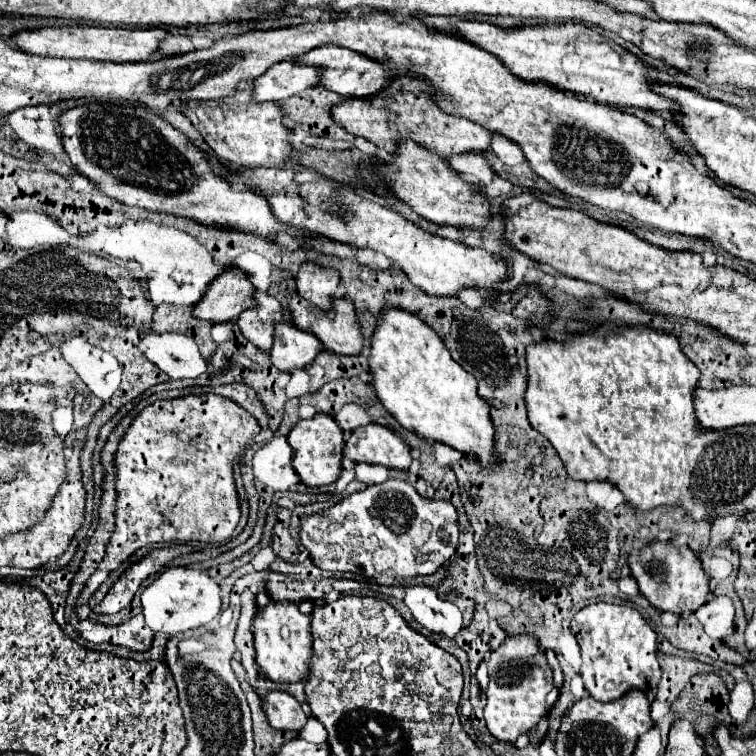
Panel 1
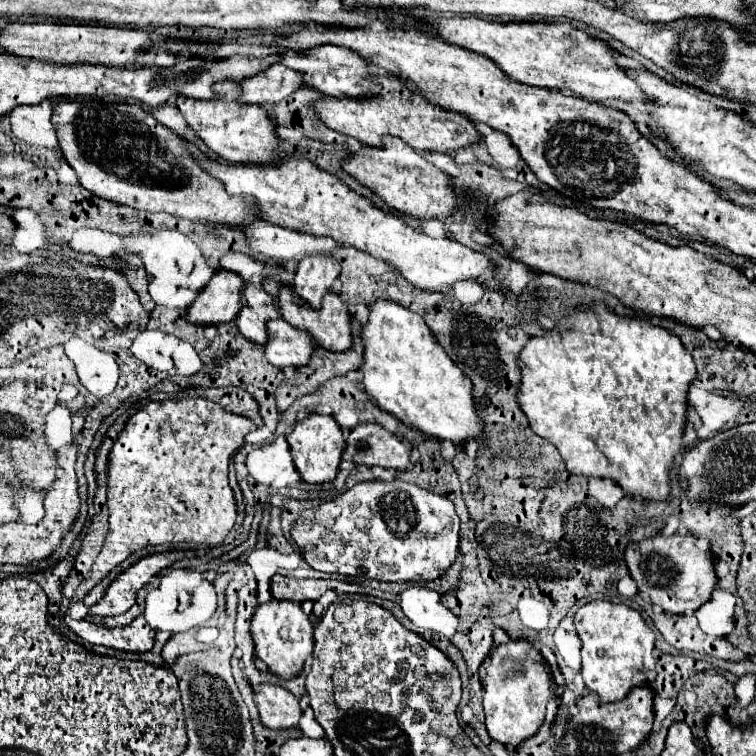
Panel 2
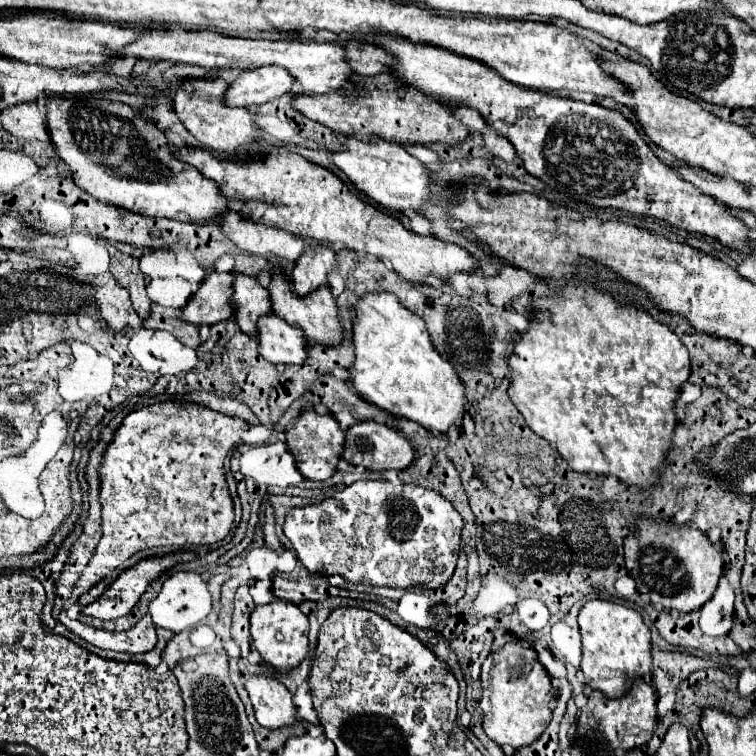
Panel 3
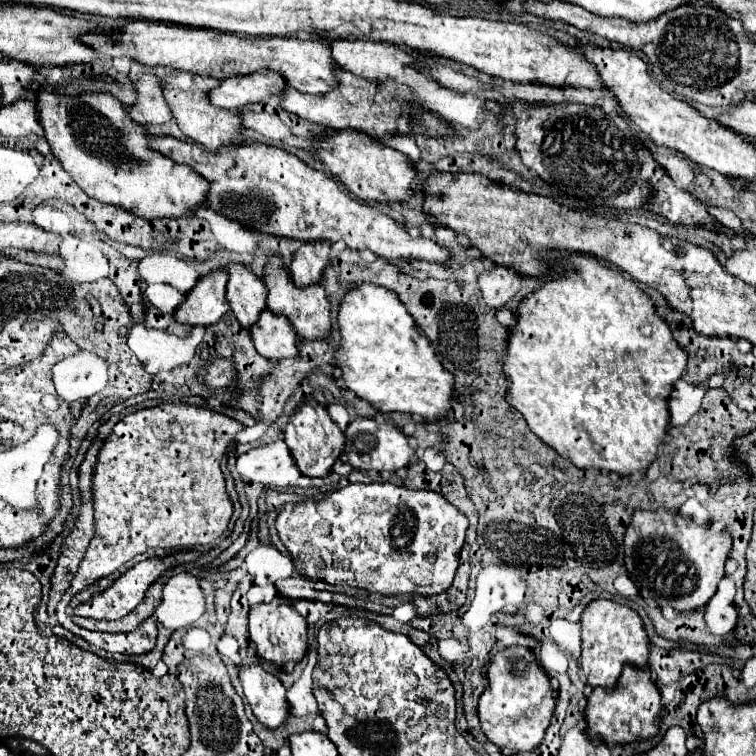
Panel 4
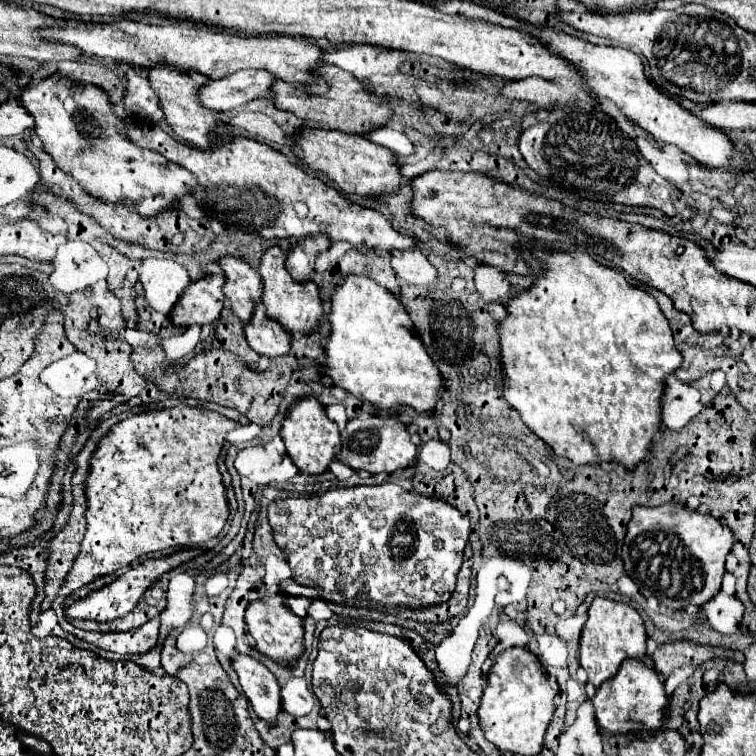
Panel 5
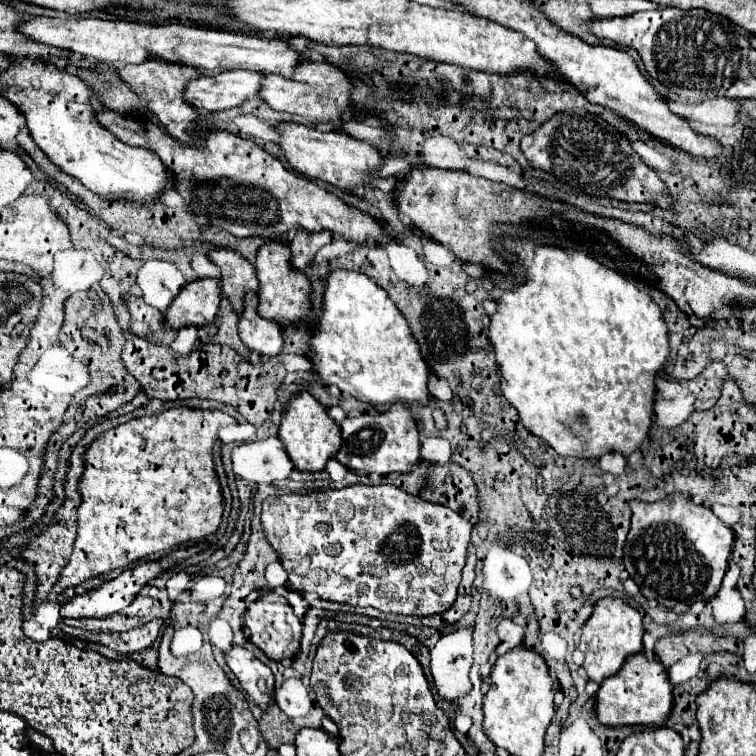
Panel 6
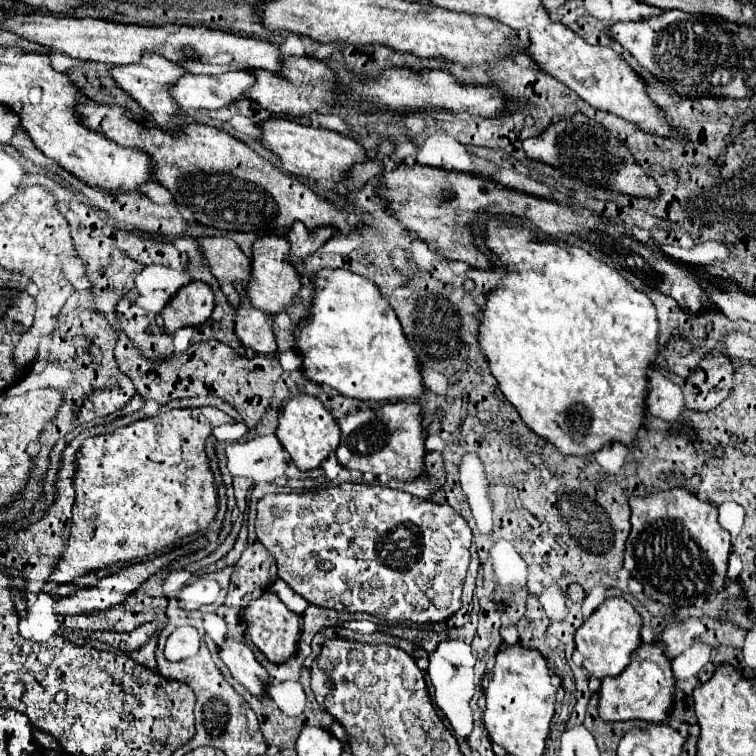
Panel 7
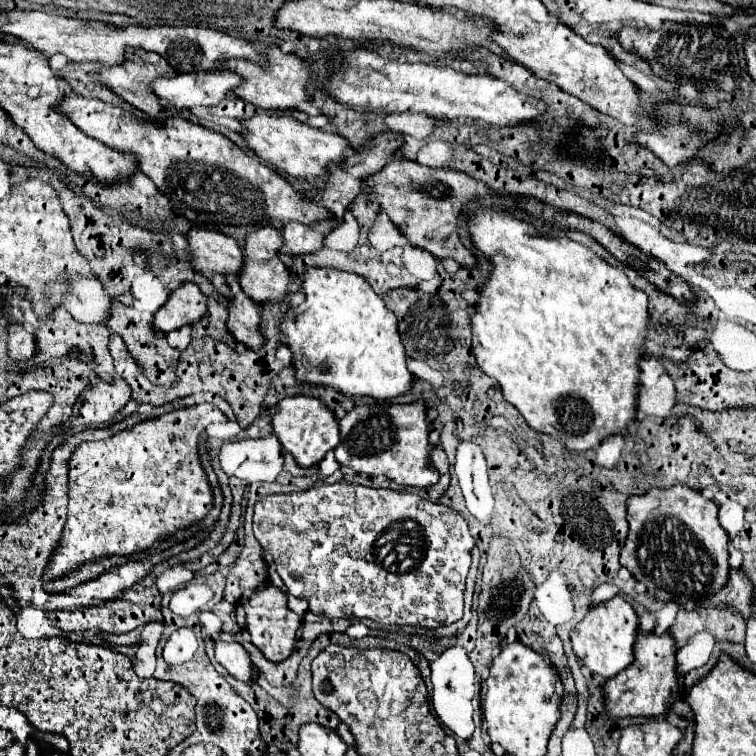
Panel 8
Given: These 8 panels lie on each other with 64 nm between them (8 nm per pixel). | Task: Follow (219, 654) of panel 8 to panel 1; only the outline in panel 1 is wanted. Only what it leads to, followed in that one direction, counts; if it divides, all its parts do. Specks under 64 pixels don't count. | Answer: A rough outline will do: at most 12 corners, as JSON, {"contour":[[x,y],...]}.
{"contour":[[288,692],[262,698],[266,720],[276,730],[302,730],[306,714]]}

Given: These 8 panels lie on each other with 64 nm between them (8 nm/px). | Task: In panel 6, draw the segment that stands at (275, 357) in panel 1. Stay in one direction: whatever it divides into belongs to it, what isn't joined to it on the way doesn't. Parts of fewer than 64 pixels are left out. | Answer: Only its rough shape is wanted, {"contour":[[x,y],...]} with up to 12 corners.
{"contour":[[256,294],[244,298],[238,330],[262,356],[282,352],[280,326],[256,310]]}

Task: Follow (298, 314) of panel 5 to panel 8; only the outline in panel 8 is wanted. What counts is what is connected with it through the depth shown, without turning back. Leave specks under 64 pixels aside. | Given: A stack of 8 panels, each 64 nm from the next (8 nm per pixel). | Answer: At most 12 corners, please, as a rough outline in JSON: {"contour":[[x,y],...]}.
{"contour":[[260,226],[244,238],[240,286],[254,302],[290,284],[278,260],[282,234]]}

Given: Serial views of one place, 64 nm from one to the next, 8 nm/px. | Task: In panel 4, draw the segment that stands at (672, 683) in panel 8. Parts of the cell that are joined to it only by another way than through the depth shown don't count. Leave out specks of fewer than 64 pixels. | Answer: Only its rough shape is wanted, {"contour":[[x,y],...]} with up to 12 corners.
{"contour":[[626,666],[588,698],[588,734],[624,744],[658,734],[650,670]]}

